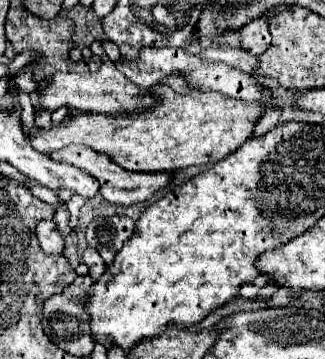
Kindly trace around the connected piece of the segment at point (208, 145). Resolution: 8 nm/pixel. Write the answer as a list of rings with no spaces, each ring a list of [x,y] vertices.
[[[156,86],[156,88],[152,88],[152,92],[160,94],[164,100],[154,110],[148,110],[146,114],[144,112],[130,114],[130,116],[72,114],[68,122],[52,124],[50,130],[38,128],[38,126],[32,126],[32,128],[22,126],[22,132],[28,136],[32,148],[42,154],[52,154],[56,150],[66,148],[68,144],[84,144],[98,154],[108,154],[108,158],[112,162],[116,162],[118,166],[122,166],[124,170],[180,170],[186,166],[216,164],[218,160],[226,158],[228,154],[232,154],[236,148],[240,148],[250,138],[256,120],[262,116],[262,108],[258,106],[258,102],[246,104],[242,100],[226,98],[216,92],[192,90],[192,92],[182,94],[182,92],[172,90],[170,86]]]

